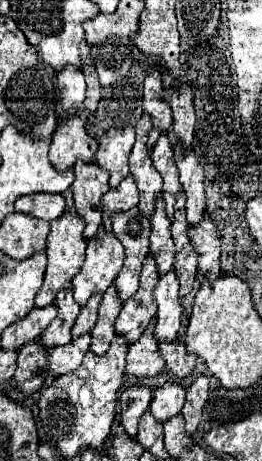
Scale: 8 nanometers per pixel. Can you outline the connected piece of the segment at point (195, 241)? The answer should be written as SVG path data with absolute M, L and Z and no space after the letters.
M205 215L201 219L199 227L189 229L191 245L197 251L197 261L199 261L199 275L201 279L207 279L207 275L221 275L219 271L219 237L215 233L215 225L209 221Z

